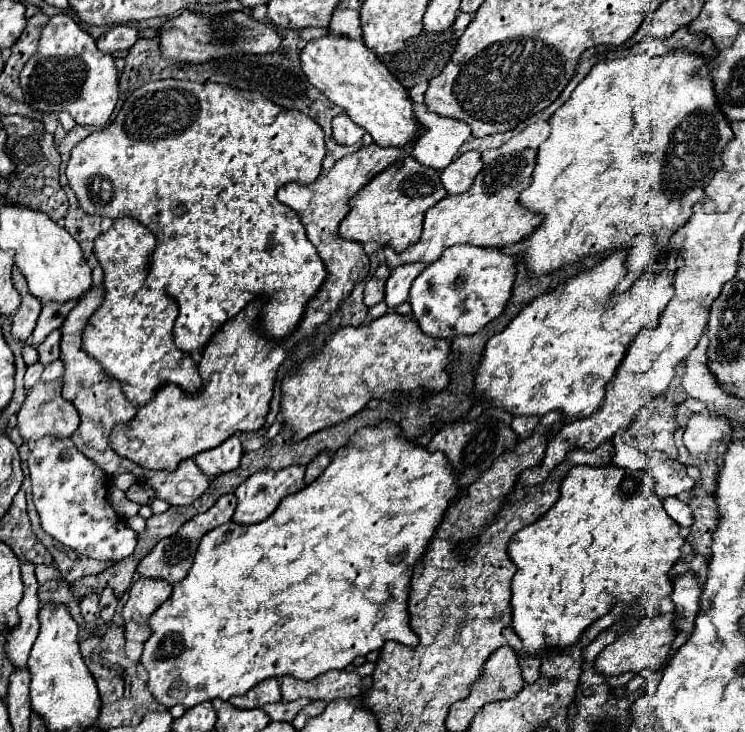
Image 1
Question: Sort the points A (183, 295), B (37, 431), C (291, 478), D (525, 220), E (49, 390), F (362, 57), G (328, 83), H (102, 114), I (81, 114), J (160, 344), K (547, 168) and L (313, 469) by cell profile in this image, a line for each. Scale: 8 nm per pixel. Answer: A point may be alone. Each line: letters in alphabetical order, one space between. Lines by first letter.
A
B E
C
D
F G
H I
J
K
L

